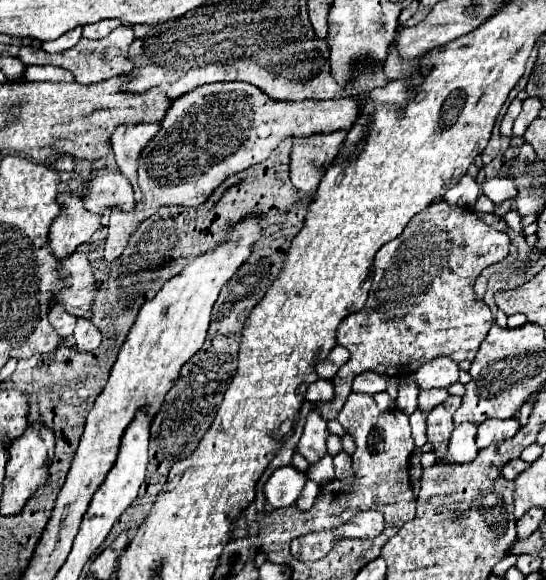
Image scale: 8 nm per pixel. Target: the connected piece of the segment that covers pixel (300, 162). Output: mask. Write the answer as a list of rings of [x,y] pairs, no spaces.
[[[337,130],[331,134],[313,134],[295,138],[291,148],[291,182],[305,194],[315,194],[325,168],[335,160],[347,132]]]

